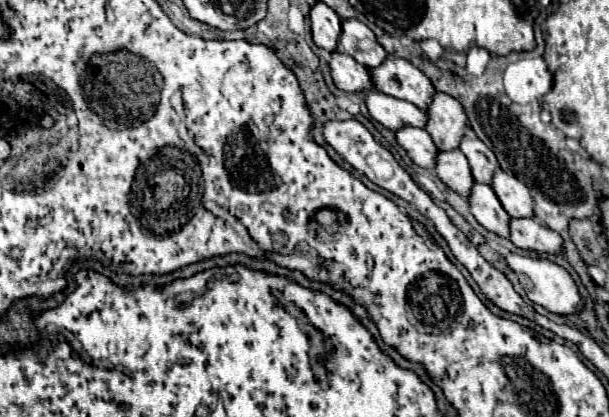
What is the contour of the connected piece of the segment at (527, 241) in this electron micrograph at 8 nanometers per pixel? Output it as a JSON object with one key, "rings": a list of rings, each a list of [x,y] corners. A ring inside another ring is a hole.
{"rings":[[[510,218],[510,240],[522,250],[534,250],[544,254],[560,254],[562,238],[556,232],[550,232],[536,218]]]}

